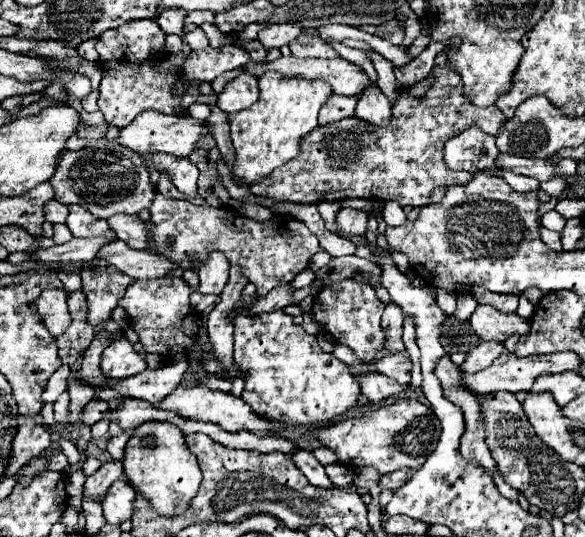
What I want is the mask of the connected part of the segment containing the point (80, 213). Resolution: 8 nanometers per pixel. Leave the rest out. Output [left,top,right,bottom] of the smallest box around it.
[67,205,113,237]

